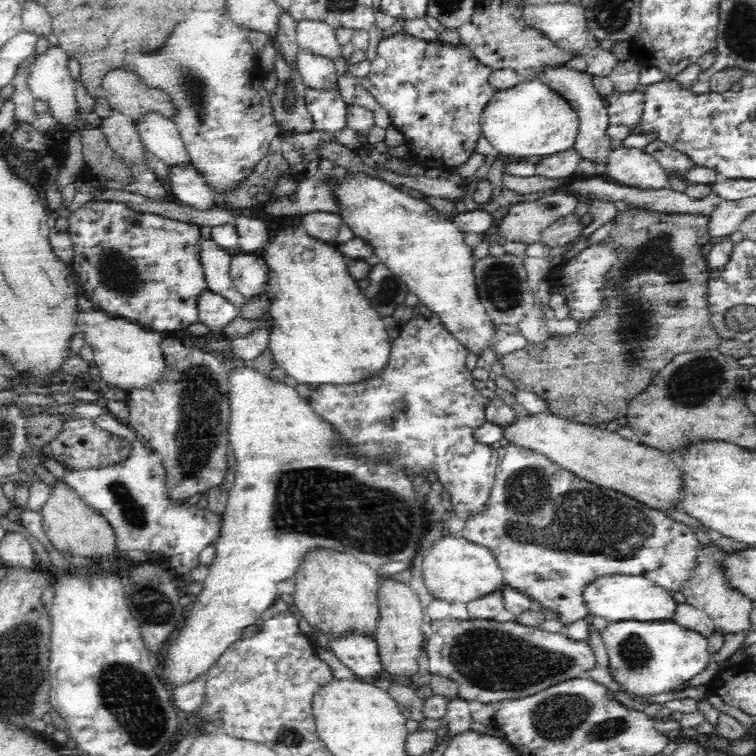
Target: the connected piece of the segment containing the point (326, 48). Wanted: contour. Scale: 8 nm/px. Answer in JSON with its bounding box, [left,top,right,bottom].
[297,21,341,60]

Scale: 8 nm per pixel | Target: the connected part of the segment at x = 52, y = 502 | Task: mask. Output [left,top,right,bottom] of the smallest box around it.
[39,480,118,559]

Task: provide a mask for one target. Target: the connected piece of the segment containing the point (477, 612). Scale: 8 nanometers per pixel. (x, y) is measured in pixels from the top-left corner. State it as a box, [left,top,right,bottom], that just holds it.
[464,590,513,622]

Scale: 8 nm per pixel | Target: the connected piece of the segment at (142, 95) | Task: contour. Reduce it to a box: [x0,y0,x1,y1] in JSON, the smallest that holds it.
[101,70,175,119]

